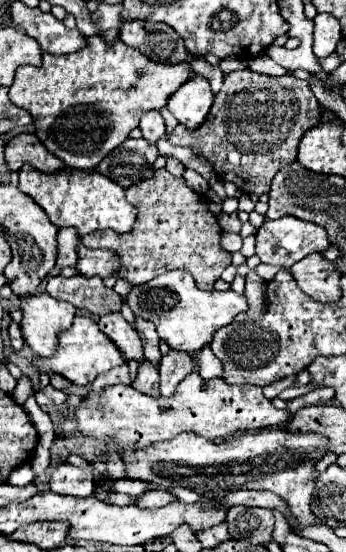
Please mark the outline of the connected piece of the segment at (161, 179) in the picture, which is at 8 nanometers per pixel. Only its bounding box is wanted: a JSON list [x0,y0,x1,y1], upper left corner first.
[81,168,231,290]

